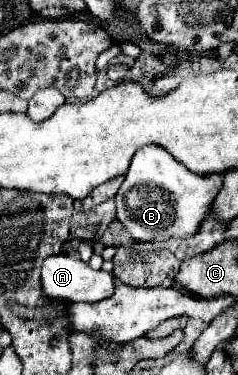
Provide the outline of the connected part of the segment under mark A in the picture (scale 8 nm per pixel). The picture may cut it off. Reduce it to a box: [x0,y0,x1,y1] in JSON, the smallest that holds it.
[42,255,114,303]

